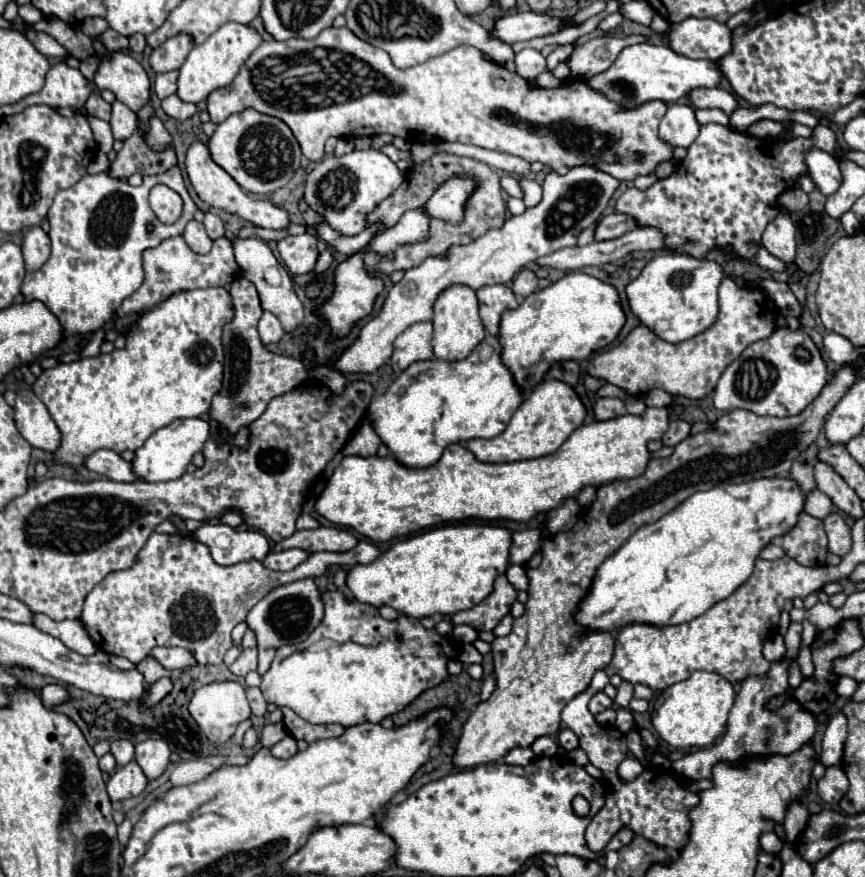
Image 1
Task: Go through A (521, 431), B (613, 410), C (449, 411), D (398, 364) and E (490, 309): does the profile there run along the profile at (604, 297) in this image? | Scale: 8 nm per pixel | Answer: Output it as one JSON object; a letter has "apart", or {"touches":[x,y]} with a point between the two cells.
{"A":{"touches":[536,386]},"B":"apart","C":{"touches":[508,368]},"D":"apart","E":{"touches":[503,313]}}

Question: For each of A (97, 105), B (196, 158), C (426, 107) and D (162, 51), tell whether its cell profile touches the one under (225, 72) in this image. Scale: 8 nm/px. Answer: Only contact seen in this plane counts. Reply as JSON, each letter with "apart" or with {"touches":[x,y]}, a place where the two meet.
{"A":"apart","B":"apart","C":{"touches":[236,74]},"D":{"touches":[186,57]}}

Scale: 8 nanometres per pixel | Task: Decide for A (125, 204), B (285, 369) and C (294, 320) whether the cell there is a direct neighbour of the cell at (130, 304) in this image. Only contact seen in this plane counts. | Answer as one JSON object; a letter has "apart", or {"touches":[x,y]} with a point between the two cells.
{"A":{"touches":[143,269]},"B":{"touches":[234,280]},"C":{"touches":[234,256]}}

